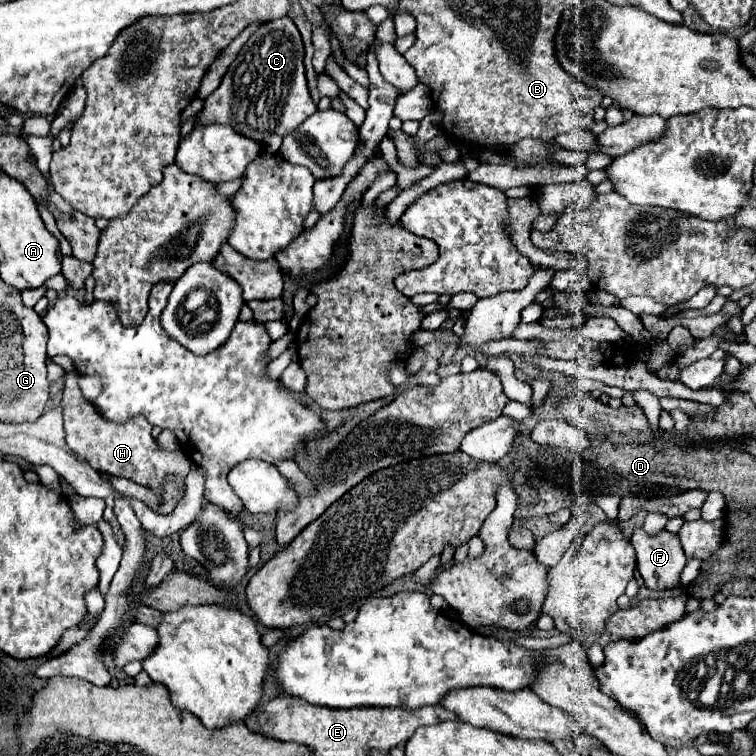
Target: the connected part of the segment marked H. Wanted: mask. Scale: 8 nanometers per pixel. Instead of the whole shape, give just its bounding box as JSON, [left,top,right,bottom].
[63,372,191,504]

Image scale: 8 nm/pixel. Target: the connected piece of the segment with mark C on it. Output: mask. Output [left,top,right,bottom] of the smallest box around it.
[195,16,317,142]

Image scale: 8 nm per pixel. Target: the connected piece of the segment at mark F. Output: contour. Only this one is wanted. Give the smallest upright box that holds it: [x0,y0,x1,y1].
[631,526,685,590]

